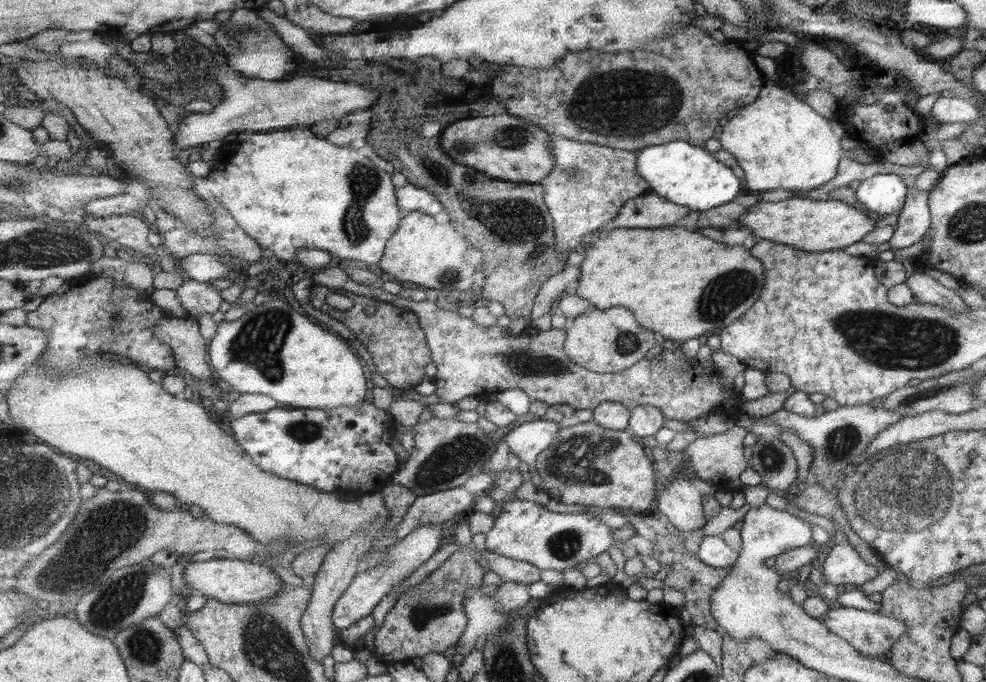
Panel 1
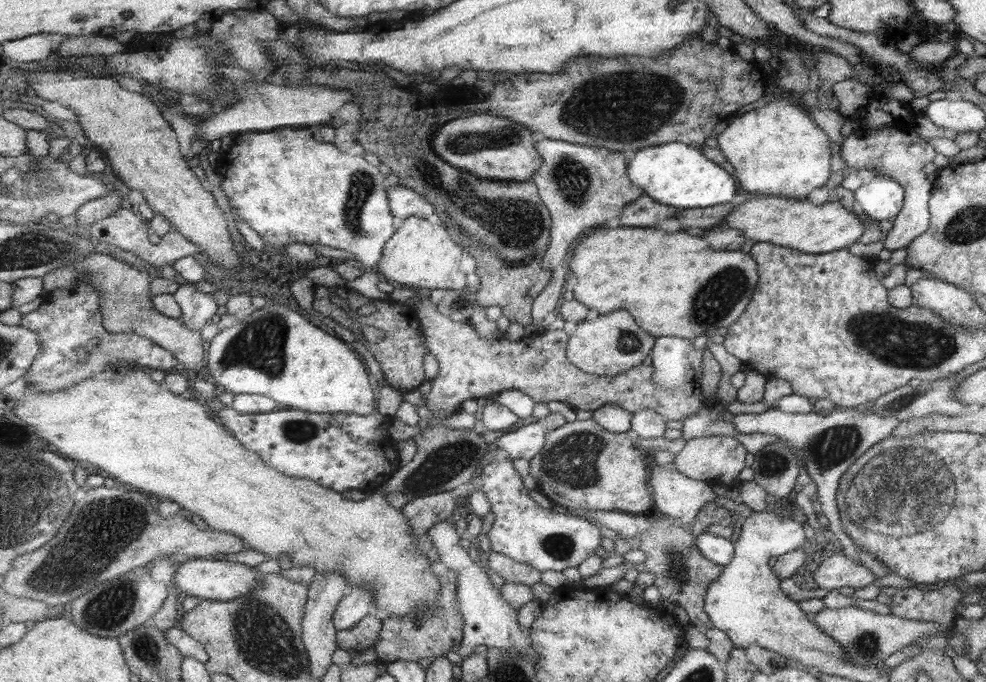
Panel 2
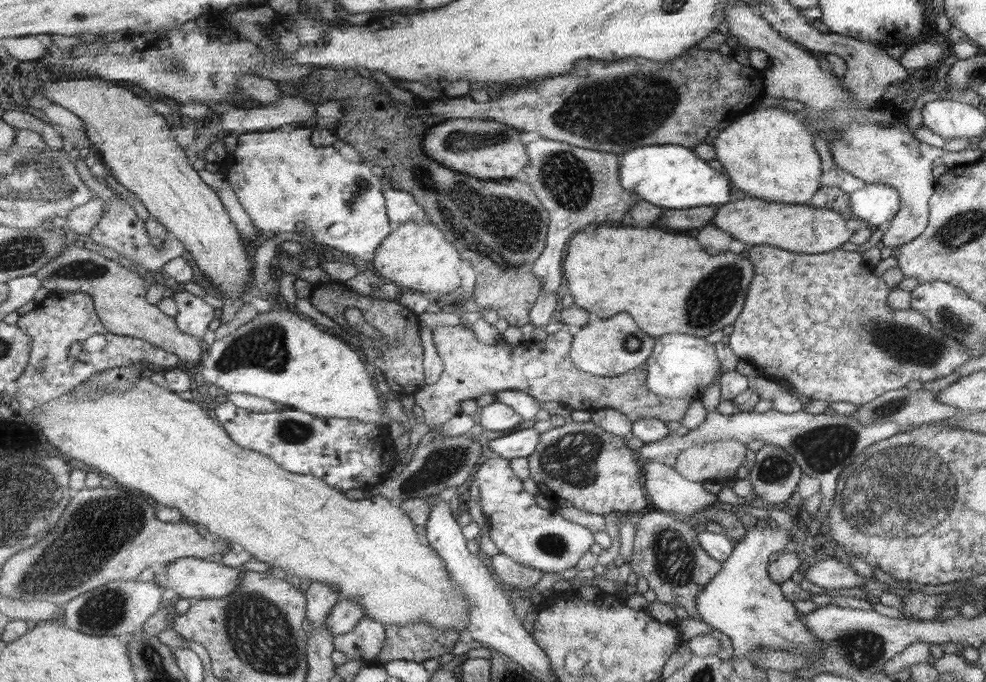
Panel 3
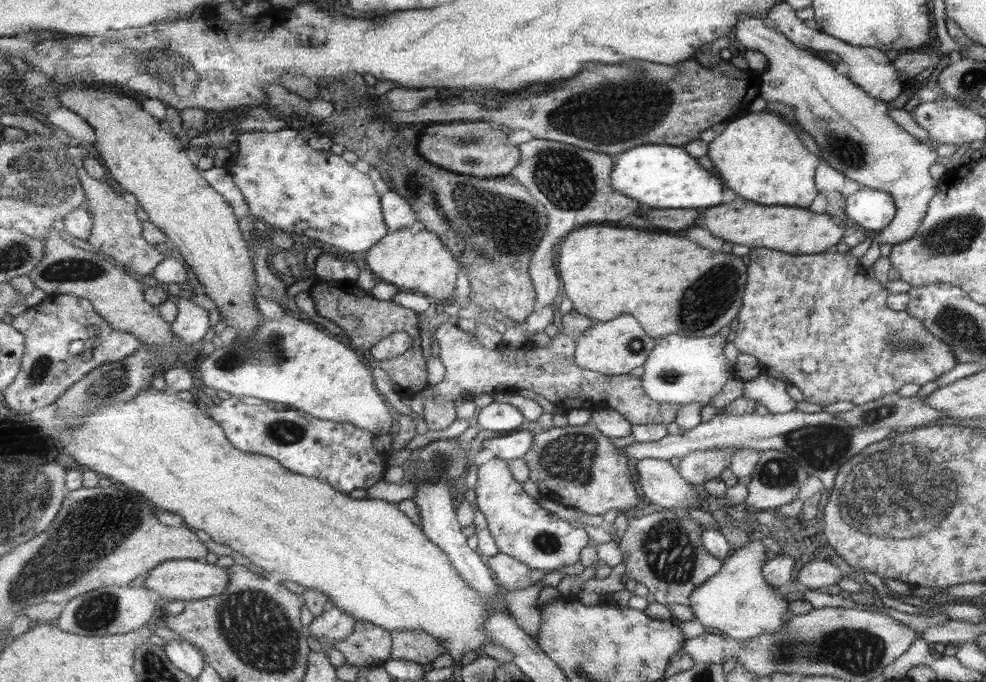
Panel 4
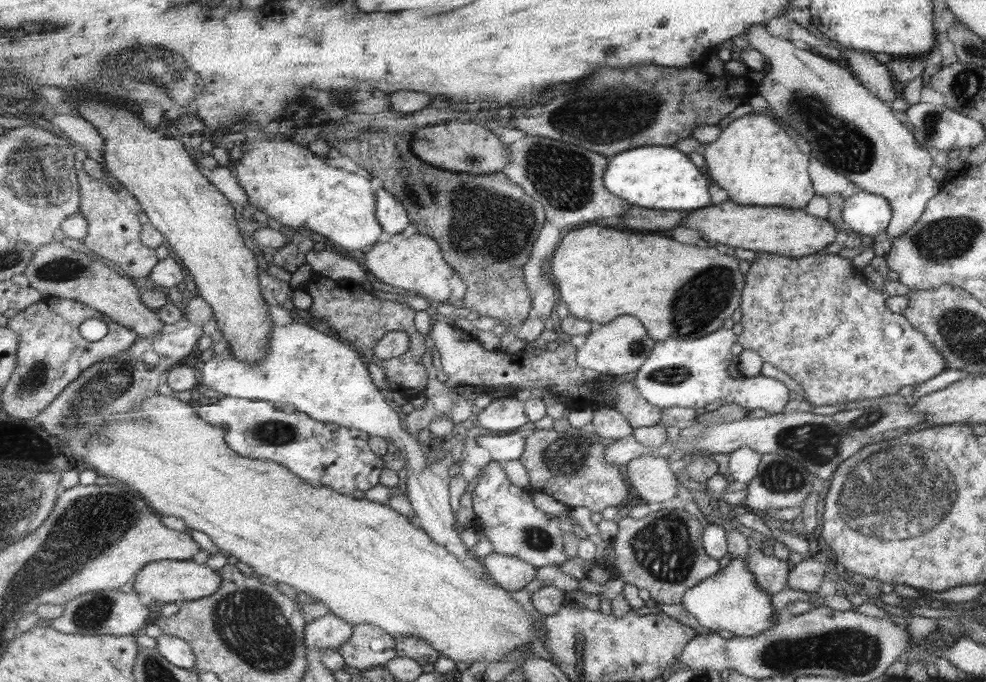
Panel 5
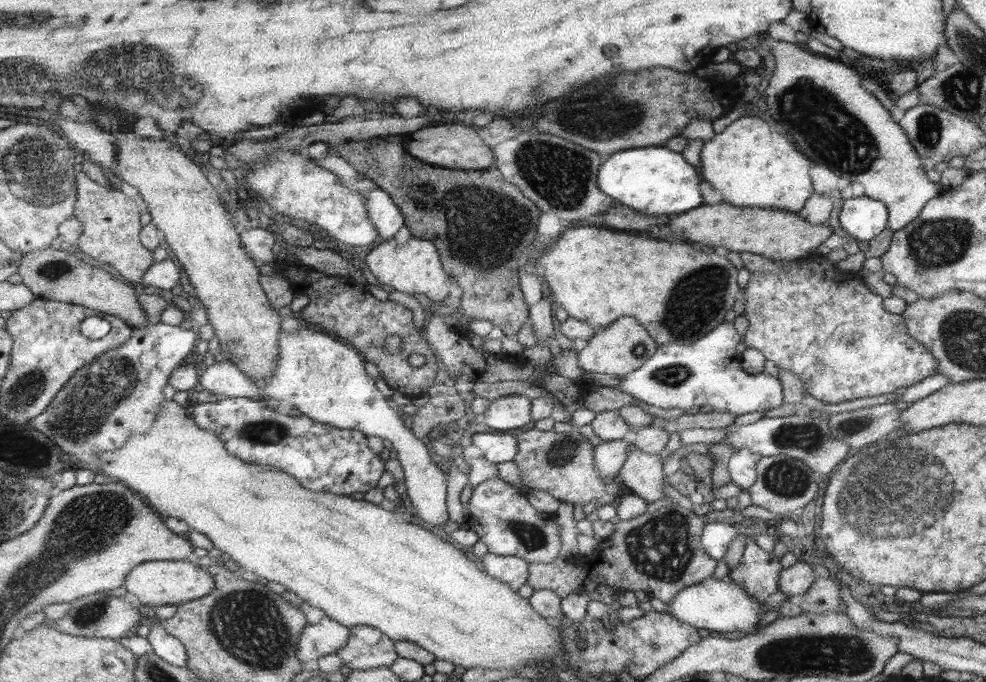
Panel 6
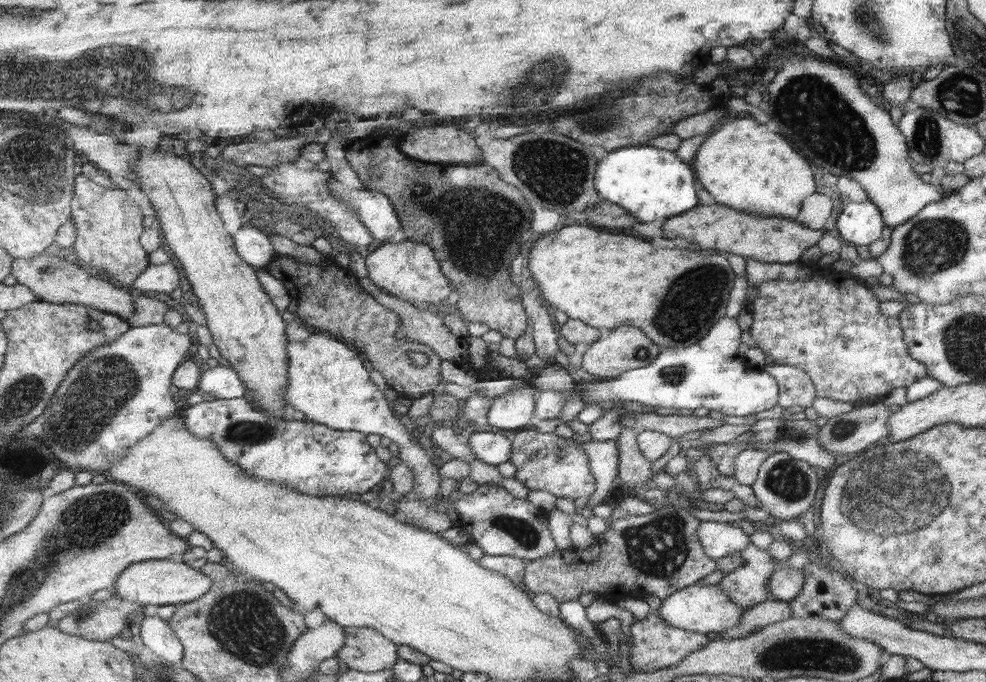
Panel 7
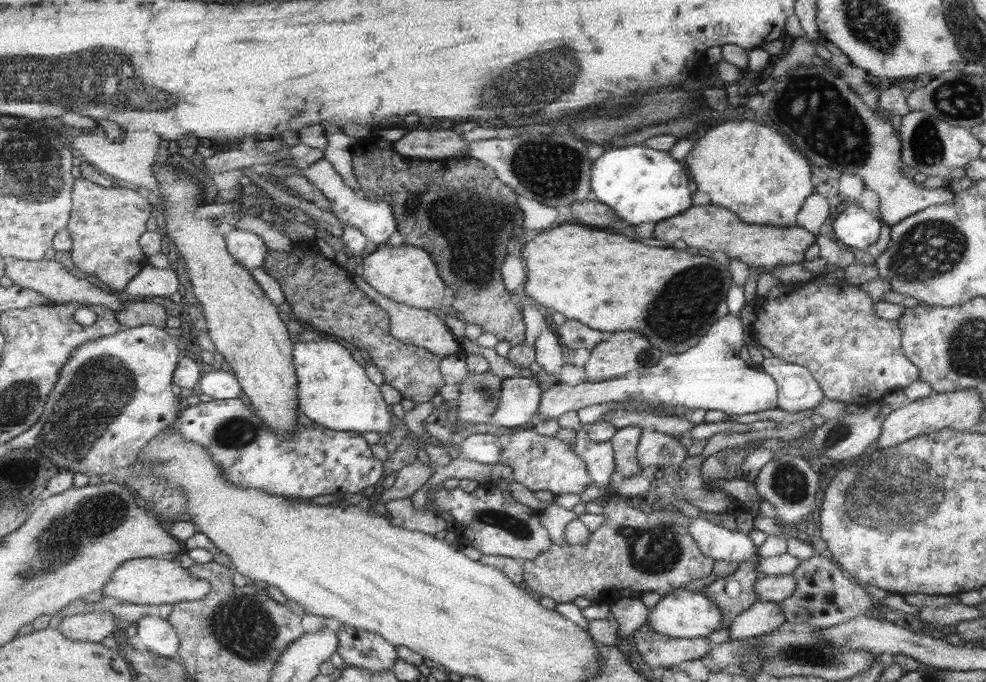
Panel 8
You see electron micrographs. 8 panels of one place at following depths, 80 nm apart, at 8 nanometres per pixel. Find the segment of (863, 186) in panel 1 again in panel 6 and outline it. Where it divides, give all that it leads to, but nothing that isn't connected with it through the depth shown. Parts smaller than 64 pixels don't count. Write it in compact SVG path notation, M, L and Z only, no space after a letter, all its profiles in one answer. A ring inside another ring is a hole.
M864 194L843 200L838 214L838 221L841 229L845 231L845 237L855 242L867 243L875 238L887 228L887 220L888 210L885 203L867 198Z

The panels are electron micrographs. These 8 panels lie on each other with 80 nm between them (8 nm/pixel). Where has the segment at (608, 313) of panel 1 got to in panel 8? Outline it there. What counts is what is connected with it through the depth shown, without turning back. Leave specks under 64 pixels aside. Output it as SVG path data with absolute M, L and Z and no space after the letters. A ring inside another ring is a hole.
M636 332L609 333L595 348L592 348L587 362L584 364L584 374L587 382L595 383L625 377L633 370L643 370L655 366L661 357L661 352L655 350L645 338Z

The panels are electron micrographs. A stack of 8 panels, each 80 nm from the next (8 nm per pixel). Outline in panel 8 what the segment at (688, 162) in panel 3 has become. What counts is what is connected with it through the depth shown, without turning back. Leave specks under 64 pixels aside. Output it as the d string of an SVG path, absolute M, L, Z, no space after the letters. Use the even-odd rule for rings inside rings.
M645 144L606 148L593 163L590 198L608 206L620 220L633 226L654 224L690 208L685 170L671 160L668 152L645 148Z

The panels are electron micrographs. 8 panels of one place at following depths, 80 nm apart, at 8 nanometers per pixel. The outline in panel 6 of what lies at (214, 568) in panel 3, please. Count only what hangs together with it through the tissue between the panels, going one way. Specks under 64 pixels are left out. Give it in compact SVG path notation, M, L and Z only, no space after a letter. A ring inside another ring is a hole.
M189 560L149 561L131 570L127 582L123 585L127 593L135 595L140 603L147 607L165 605L183 605L209 596L215 590L215 578L208 570L201 569Z

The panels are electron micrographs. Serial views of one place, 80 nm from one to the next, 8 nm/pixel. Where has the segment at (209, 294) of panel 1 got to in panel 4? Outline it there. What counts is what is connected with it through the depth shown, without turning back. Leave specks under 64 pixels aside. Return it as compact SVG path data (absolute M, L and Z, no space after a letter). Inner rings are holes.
M188 299L176 300L179 308L178 314L172 323L174 336L184 344L193 346L195 342L203 340L205 334L209 332L209 314L195 302Z

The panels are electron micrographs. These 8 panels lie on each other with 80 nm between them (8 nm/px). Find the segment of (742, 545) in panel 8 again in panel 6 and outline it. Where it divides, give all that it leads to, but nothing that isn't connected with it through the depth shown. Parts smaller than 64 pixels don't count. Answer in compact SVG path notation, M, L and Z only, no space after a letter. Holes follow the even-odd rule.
M711 521L705 523L702 528L701 543L706 553L712 559L721 560L729 546L730 540L738 537L738 531L731 521Z

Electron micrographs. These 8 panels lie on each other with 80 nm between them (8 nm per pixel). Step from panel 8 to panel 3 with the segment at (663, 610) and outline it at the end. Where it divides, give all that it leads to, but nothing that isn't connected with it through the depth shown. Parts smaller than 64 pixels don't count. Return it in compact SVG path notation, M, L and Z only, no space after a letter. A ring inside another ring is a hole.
M755 522L753 528L746 530L746 535L733 547L731 554L722 562L722 569L714 578L707 582L702 592L695 598L698 604L699 617L701 621L711 627L711 629L723 632L731 641L732 656L728 663L731 665L734 660L744 657L750 651L757 648L771 648L771 650L783 650L783 652L799 652L801 656L811 656L821 650L821 643L811 635L805 623L801 621L797 610L793 607L792 602L787 601L781 593L780 586L773 583L767 575L768 565L767 556L771 552L786 552L791 546L791 529L785 531L775 525L771 528L767 523L758 524Z

